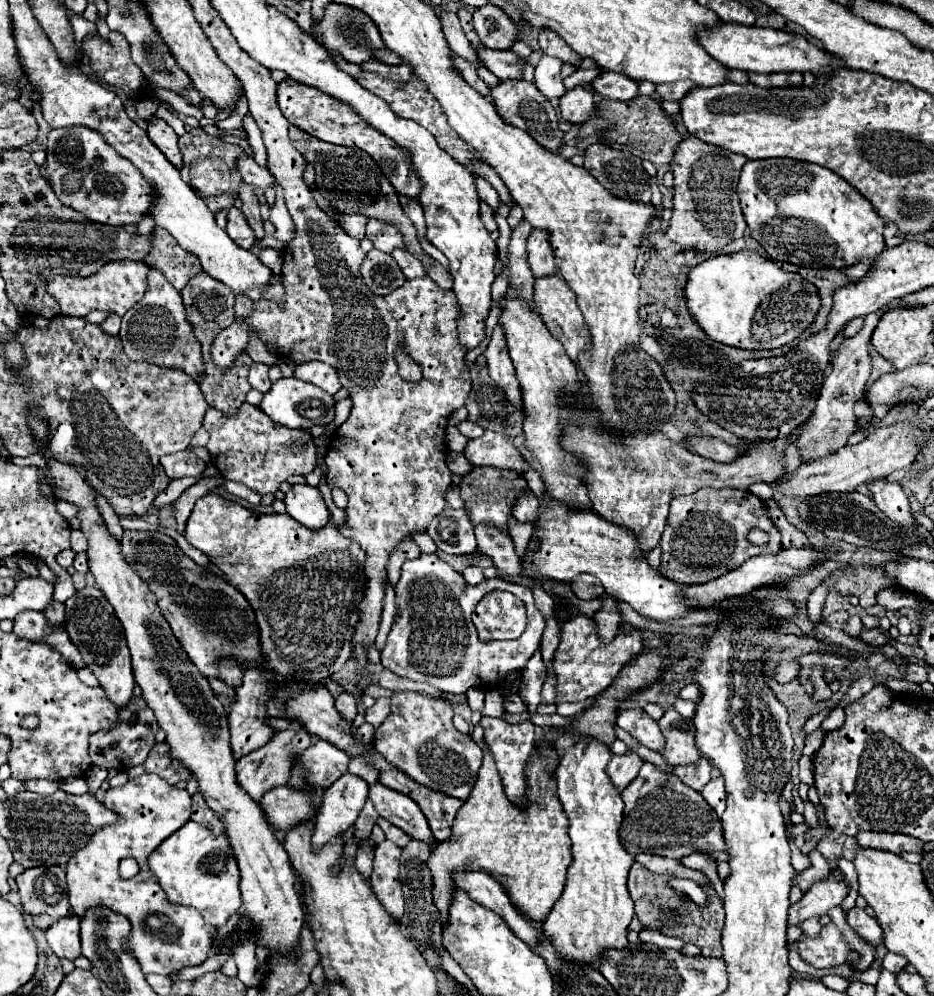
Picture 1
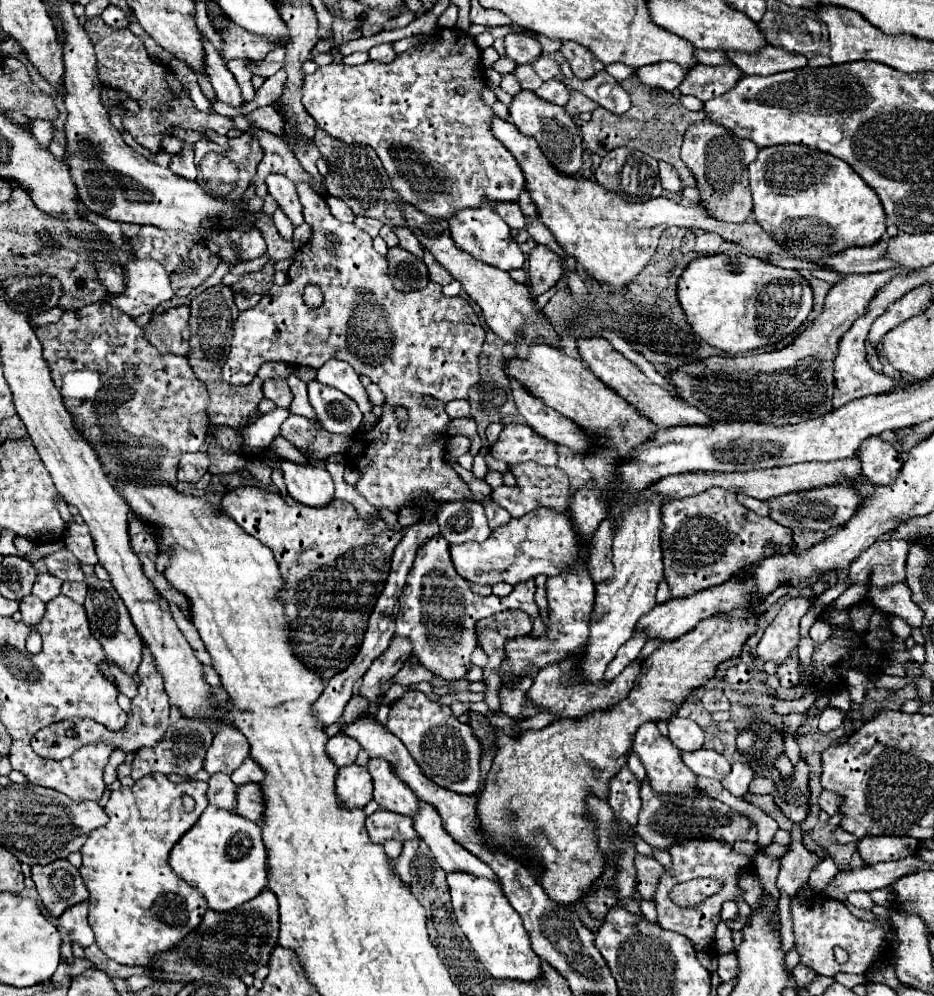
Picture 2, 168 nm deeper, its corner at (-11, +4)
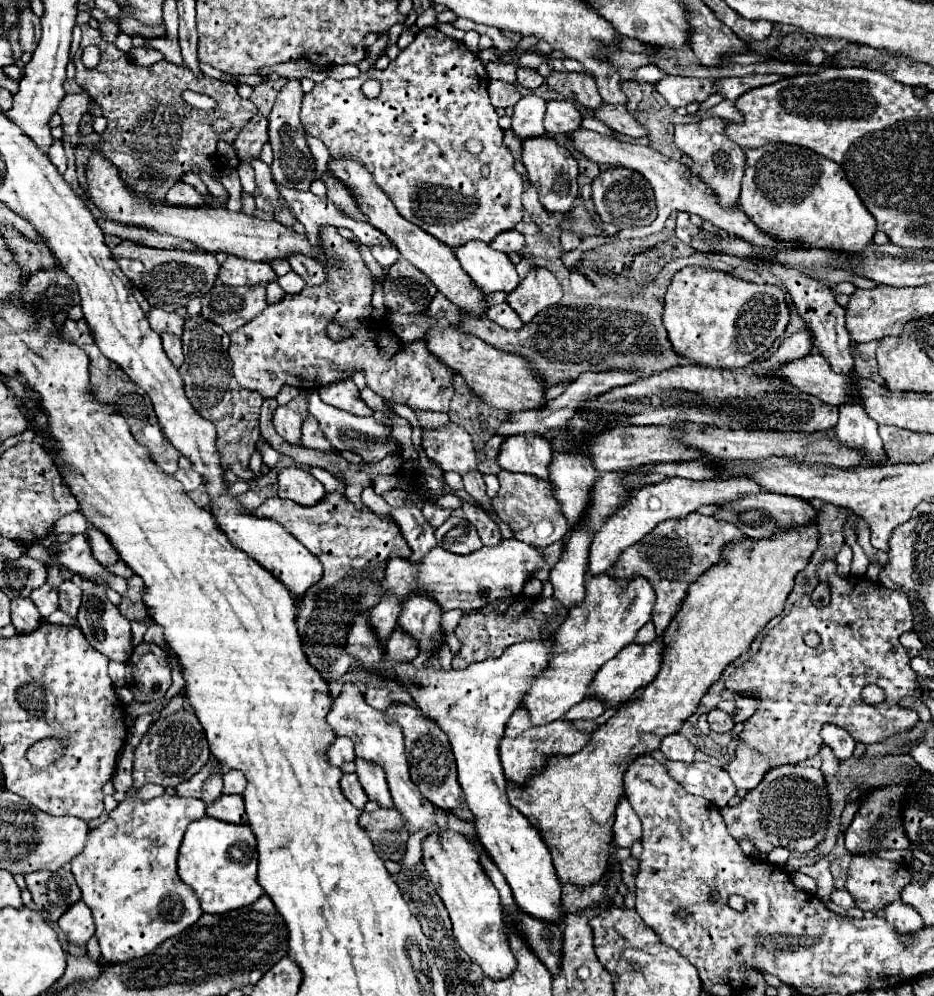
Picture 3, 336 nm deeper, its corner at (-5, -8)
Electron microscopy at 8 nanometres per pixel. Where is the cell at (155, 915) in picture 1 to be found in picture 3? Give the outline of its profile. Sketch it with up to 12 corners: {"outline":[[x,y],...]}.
{"outline":[[127,796],[71,872],[103,962],[201,918],[177,876],[205,802]]}

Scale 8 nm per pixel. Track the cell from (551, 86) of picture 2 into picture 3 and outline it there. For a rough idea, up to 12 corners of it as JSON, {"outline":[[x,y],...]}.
{"outline":[[523,96],[513,108],[513,134],[521,142],[545,134],[545,100]]}

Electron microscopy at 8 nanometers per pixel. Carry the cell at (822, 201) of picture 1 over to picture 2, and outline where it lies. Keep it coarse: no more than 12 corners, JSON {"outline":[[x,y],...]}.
{"outline":[[797,144],[749,164],[755,220],[795,258],[871,246],[849,164]]}

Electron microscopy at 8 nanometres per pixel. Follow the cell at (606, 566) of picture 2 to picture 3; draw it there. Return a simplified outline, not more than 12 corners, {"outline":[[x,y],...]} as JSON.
{"outline":[[671,478],[629,492],[593,538],[589,574],[607,572],[661,520],[761,488],[745,478]]}

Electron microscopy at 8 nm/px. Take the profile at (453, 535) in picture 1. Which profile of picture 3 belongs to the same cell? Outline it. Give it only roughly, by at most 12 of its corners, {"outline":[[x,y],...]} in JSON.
{"outline":[[455,514],[435,530],[437,546],[471,554],[483,542],[469,520]]}

